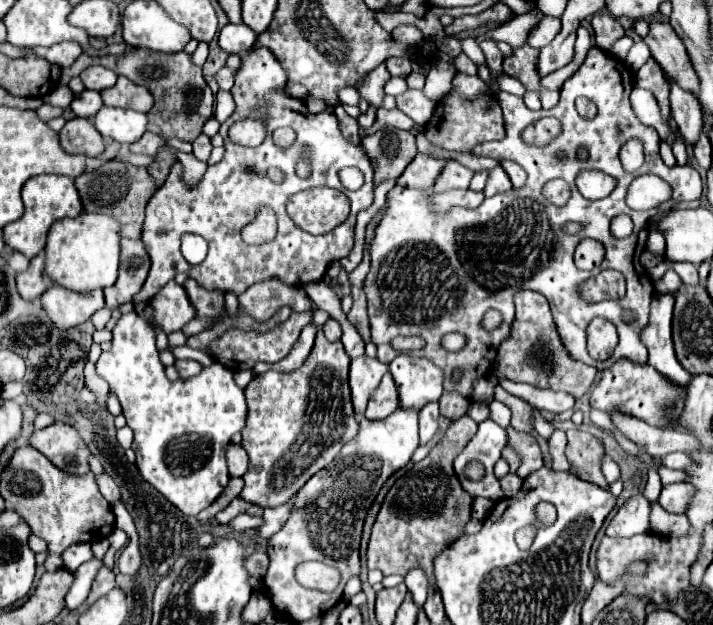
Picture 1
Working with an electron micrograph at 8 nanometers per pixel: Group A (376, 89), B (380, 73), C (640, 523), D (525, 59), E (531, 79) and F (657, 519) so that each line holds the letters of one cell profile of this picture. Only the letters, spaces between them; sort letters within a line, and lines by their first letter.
A B
C
D E
F

